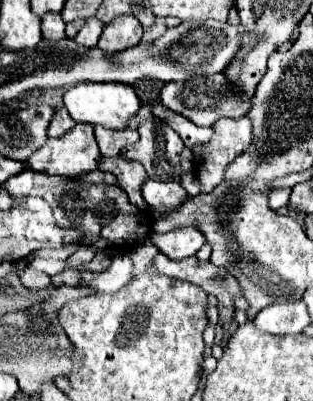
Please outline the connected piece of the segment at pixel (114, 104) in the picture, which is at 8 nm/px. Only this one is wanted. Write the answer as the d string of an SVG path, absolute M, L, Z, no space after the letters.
M93 82L77 84L65 92L63 100L75 122L83 122L91 126L99 124L99 126L113 128L113 130L129 128L129 120L141 108L141 100L137 98L135 90L125 84L93 84Z

